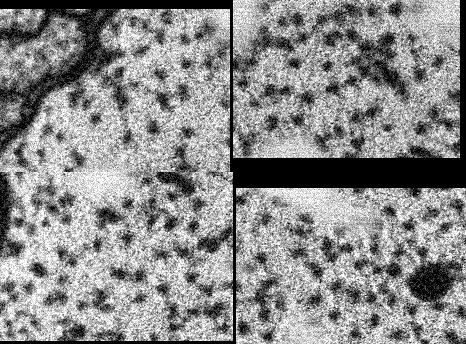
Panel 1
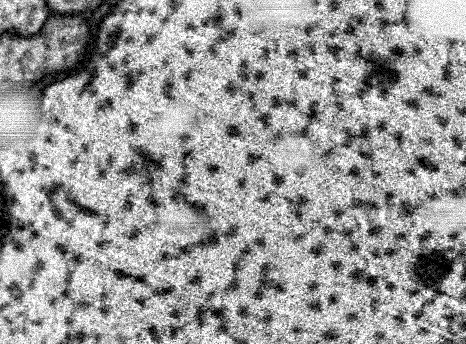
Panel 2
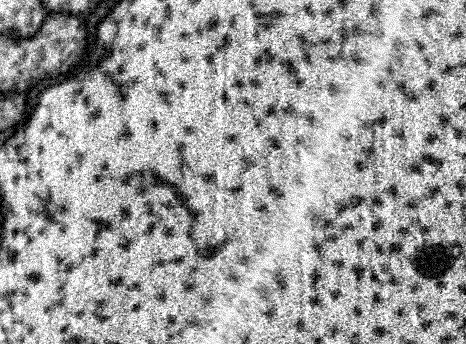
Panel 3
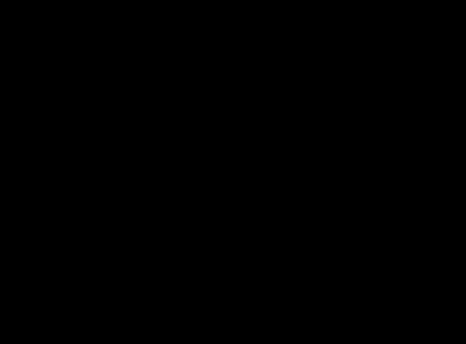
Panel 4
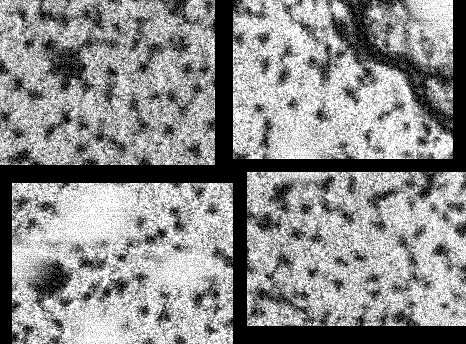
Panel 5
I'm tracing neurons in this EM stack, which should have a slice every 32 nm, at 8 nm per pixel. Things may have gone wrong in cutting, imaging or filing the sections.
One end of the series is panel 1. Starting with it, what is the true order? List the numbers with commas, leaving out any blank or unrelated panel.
1, 3, 5, 2

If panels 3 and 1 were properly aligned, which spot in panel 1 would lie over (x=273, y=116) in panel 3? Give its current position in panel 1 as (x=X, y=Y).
(x=270, y=95)

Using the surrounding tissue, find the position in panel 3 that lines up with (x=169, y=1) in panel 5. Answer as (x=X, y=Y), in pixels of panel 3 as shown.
(x=273, y=15)

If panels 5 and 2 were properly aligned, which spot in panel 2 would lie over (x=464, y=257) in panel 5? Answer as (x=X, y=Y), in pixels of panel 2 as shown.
(x=15, y=276)

